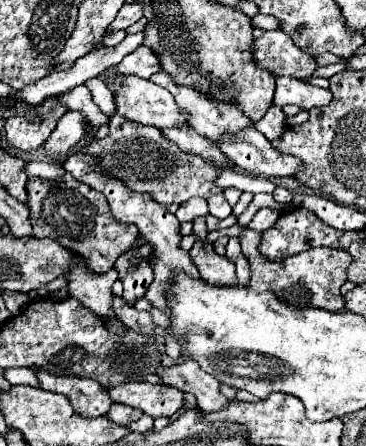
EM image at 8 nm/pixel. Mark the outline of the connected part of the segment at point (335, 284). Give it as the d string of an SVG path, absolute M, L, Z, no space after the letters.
M246 228L240 236L242 252L250 262L250 284L254 292L274 292L278 300L298 308L322 308L328 312L340 312L344 300L340 294L342 284L346 282L346 268L350 264L350 254L334 248L310 248L306 252L288 256L284 260L268 260L260 254L260 232Z

